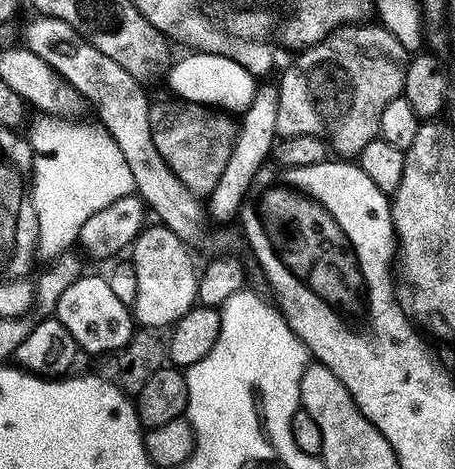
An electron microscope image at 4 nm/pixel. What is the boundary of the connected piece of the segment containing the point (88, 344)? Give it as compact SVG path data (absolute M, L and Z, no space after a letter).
M83 275L63 291L55 316L67 331L71 331L78 350L85 353L109 353L123 351L131 343L135 322L130 306L124 305L111 291L111 283L104 276Z

